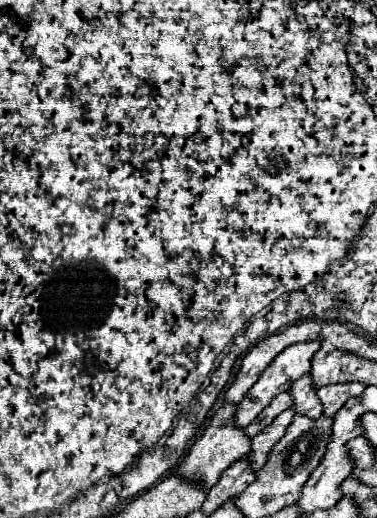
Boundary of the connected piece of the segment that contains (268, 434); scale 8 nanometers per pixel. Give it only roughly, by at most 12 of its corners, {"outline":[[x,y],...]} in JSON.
{"outline":[[281,412],[253,438],[249,454],[253,470],[269,460],[273,444],[281,440],[293,416]]}

